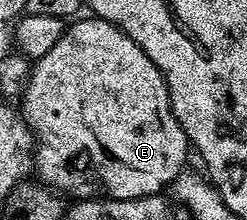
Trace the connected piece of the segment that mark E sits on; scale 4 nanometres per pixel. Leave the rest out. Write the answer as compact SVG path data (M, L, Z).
M90 18L91 20L76 19L76 24L68 23L63 29L63 36L53 42L53 50L45 54L39 60L34 61L31 69L31 77L27 80L27 88L21 97L21 111L23 118L31 129L33 137L33 172L40 181L49 188L54 188L56 192L64 197L78 198L79 200L89 200L92 198L110 198L112 200L136 200L142 196L154 196L162 193L163 187L174 185L174 182L182 172L188 167L187 148L189 141L187 131L181 126L181 122L175 117L175 111L171 105L171 92L167 89L167 79L157 70L157 66L137 46L129 34L122 32L115 24L110 24L107 20Z

